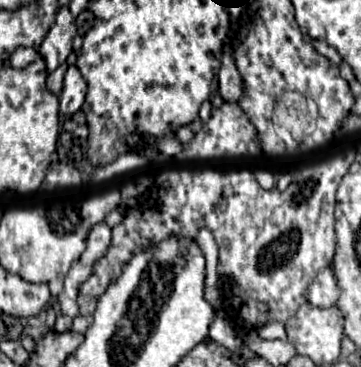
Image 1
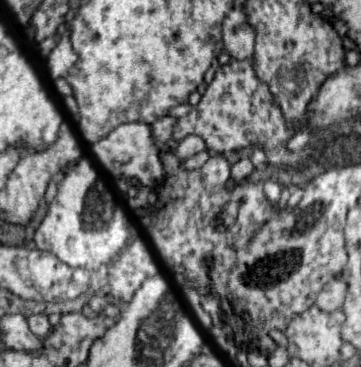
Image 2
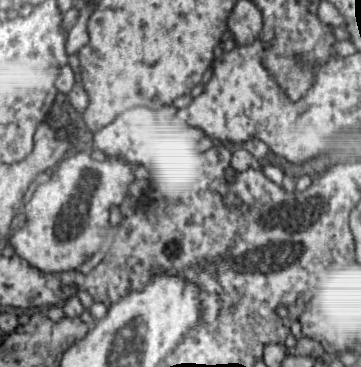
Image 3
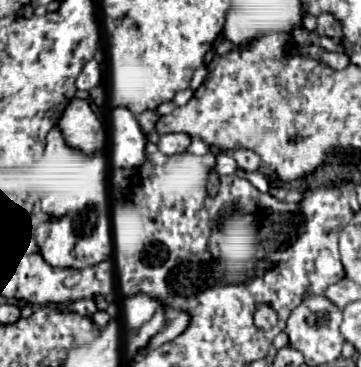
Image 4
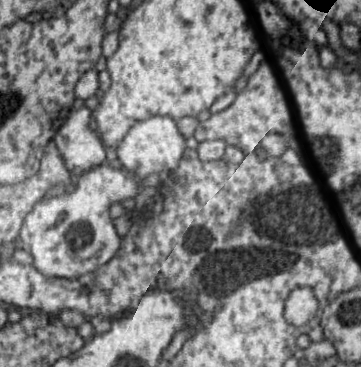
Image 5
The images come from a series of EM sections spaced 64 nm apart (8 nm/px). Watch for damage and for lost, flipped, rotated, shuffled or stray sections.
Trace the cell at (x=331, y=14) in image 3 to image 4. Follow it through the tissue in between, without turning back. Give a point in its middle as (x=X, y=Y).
(x=328, y=27)

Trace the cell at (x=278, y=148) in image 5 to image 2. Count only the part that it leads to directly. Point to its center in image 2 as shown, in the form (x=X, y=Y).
(x=242, y=169)

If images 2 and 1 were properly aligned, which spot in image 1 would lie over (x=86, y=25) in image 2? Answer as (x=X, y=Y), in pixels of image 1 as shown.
(x=91, y=50)

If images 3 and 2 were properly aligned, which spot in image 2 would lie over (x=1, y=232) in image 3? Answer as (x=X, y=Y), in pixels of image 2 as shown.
(x=28, y=225)

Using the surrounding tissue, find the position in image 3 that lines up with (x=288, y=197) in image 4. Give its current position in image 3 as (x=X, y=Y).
(x=300, y=184)

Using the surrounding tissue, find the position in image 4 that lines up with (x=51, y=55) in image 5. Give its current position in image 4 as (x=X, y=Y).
(x=46, y=49)

